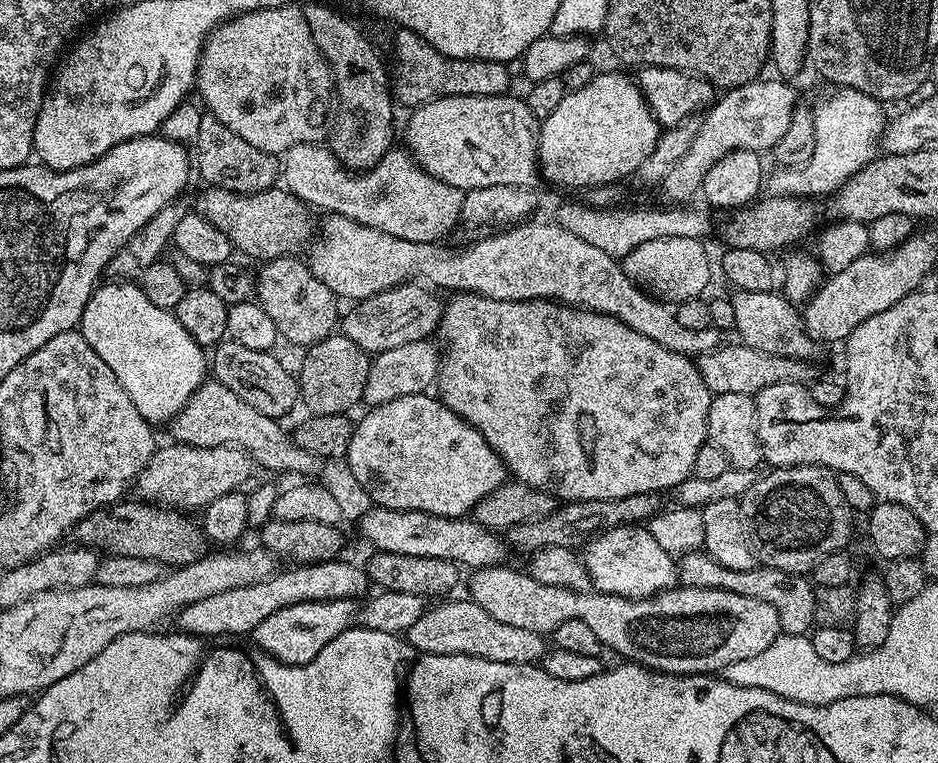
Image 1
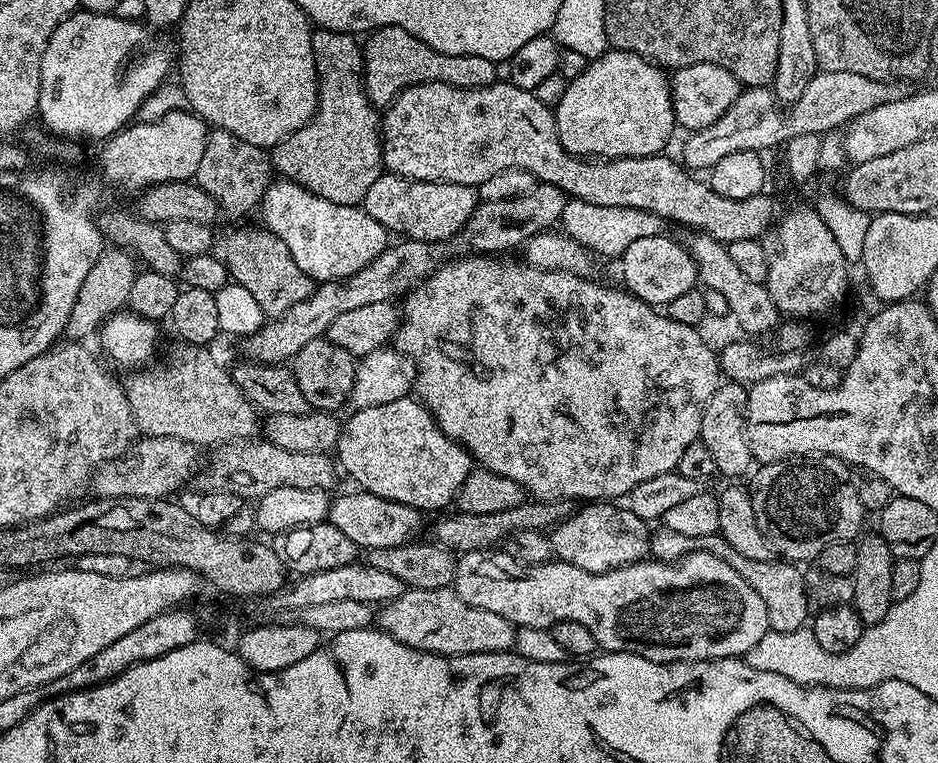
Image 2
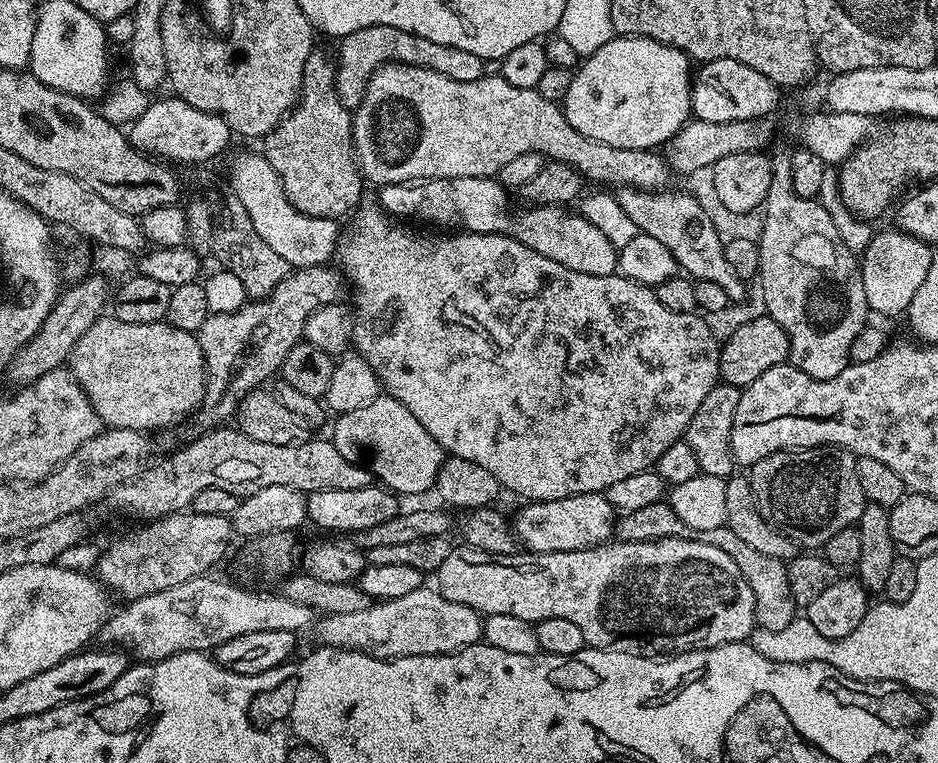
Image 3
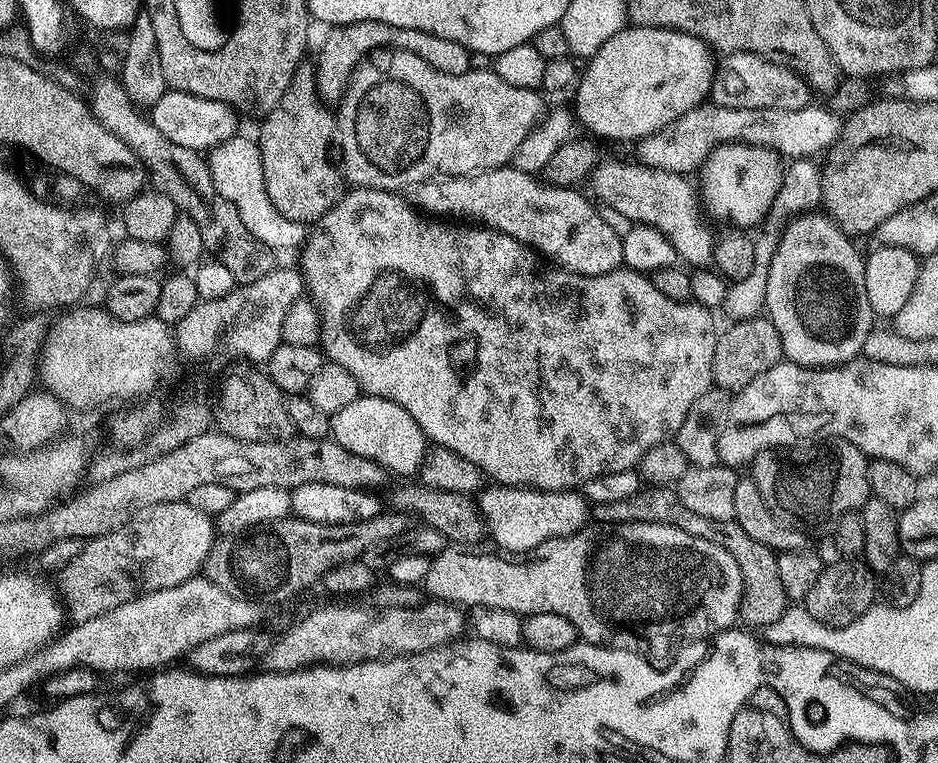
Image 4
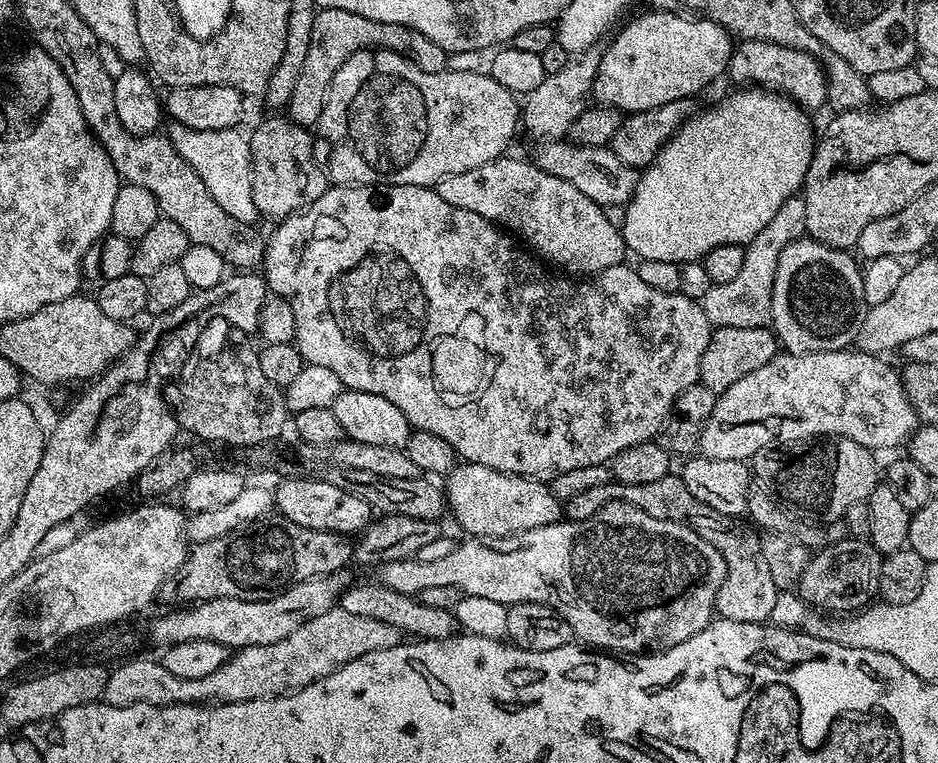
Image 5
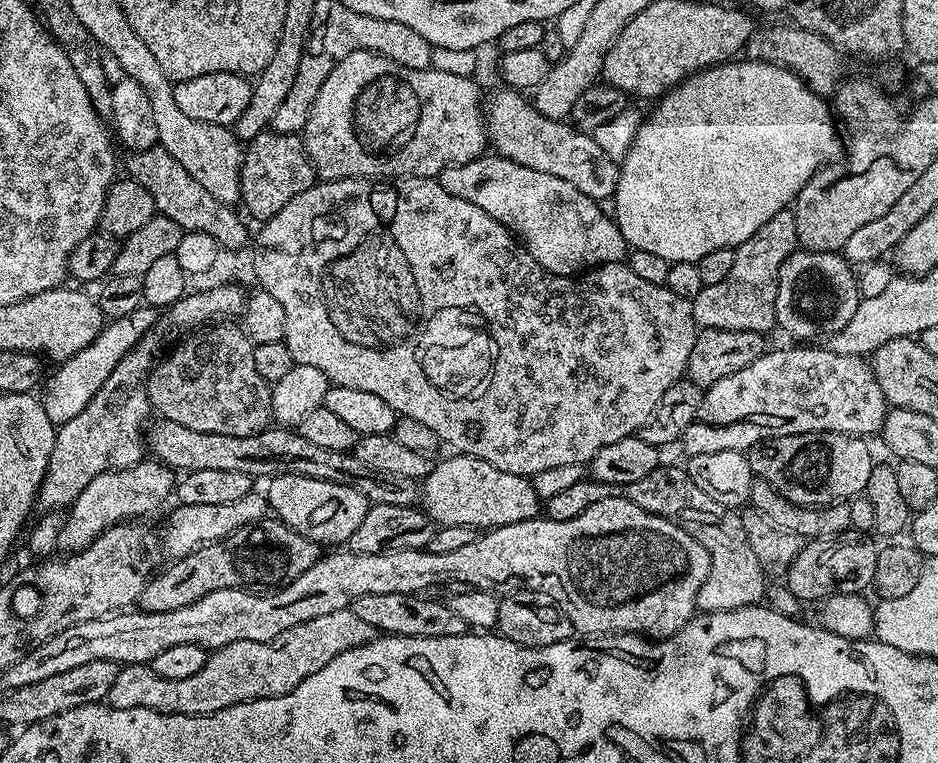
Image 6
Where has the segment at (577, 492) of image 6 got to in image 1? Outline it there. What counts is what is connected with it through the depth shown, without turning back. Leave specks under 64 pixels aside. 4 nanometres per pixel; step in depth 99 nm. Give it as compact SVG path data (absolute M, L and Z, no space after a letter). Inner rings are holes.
M703 550L685 552L678 560L678 580L685 588L717 588L718 590L730 590L734 594L746 594L746 598L758 598L758 602L770 602L774 610L778 610L778 622L780 630L786 636L808 636L816 624L816 593L817 589L803 575L795 572L783 572L757 566L750 570L730 570L719 560L708 555Z

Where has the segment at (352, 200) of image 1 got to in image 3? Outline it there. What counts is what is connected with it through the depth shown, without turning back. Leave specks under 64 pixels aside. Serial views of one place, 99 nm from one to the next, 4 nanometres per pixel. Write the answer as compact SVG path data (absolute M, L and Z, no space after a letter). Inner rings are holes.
M479 176L478 178L446 178L445 180L418 180L411 184L386 184L379 189L380 200L378 200L379 207L383 208L389 216L399 218L404 222L412 222L408 220L421 220L424 224L437 224L437 229L440 230L459 230L461 232L501 232L504 236L513 236L518 242L522 242L522 246L530 246L530 250L538 250L538 254L543 254L544 257L558 262L561 266L566 266L566 270L578 270L582 274L598 274L599 276L611 276L618 268L618 250L610 242L610 238L606 238L606 234L600 233L596 227L586 222L586 218L581 216L579 211L573 210L568 206L561 206L558 204L534 204L531 206L523 206L515 212L512 209L512 200L509 189L505 188L500 183L499 179L491 176Z

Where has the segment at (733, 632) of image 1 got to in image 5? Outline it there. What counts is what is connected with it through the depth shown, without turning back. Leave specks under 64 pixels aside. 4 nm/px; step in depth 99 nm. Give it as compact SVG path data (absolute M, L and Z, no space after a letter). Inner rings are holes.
M610 502L610 506L602 506L598 514L585 520L564 518L550 526L538 526L538 530L526 530L513 536L464 538L464 541L461 539L457 543L454 550L450 550L450 554L445 554L444 557L434 562L418 562L415 558L395 560L389 564L379 565L378 572L380 572L379 583L386 585L390 590L398 590L398 594L406 594L415 598L419 597L422 590L431 589L434 586L456 586L463 595L491 598L493 602L502 602L506 605L518 602L545 604L562 618L566 618L566 622L570 622L572 635L581 645L593 650L607 650L613 654L651 654L678 646L678 642L686 642L686 638L694 638L694 634L698 634L707 624L712 623L716 611L716 591L726 578L726 562L722 554L718 554L718 550L714 550L710 542L694 534L694 530L662 518L650 518L650 514L638 510L638 506L630 506L626 502Z

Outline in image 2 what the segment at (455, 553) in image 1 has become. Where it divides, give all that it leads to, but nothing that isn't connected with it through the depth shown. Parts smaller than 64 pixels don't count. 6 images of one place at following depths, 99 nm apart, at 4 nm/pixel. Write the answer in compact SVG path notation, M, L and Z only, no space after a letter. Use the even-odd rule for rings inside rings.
M352 490L356 492L344 492L340 497L333 499L328 505L327 523L338 526L350 542L354 542L357 549L367 550L369 548L385 548L386 546L398 546L399 544L409 543L420 532L424 520L426 524L425 513L414 506L406 506L402 502L390 502L390 498L378 498L378 494L370 494L363 490Z

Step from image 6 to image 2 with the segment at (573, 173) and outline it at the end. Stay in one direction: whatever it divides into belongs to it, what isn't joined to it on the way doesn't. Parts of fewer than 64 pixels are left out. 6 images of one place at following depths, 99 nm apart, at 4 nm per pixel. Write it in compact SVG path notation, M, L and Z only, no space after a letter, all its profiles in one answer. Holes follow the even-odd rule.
M692 234L686 240L688 253L696 263L696 274L699 283L704 288L718 290L718 294L726 297L726 306L731 319L736 319L736 324L741 328L741 333L752 338L760 338L763 332L771 333L781 323L782 313L774 306L767 287L758 282L750 282L750 278L742 278L738 265L728 257L728 250L720 241L705 234Z

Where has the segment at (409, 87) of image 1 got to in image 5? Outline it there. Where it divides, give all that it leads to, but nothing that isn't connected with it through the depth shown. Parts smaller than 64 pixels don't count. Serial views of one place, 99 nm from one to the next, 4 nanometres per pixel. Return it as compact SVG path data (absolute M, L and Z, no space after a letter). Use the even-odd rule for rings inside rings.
M321 8L314 18L314 26L310 30L309 54L302 65L298 82L295 83L294 94L286 107L288 119L307 128L315 129L320 123L322 106L326 102L326 94L330 90L330 82L334 74L338 74L338 66L350 58L350 54L366 52L374 48L385 48L418 66L418 70L426 70L426 74L438 74L448 67L449 53L438 46L438 42L430 42L426 34L418 34L410 26L398 26L394 22L374 22L374 18L362 18L362 14L350 14L350 10L334 10Z

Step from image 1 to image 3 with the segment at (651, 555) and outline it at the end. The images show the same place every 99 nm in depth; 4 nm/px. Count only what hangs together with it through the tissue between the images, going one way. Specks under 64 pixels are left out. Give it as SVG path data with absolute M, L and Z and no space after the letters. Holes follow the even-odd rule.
M599 492L574 494L570 498L554 498L550 502L533 500L514 516L516 538L529 552L565 552L586 550L607 544L614 536L618 513L605 496Z

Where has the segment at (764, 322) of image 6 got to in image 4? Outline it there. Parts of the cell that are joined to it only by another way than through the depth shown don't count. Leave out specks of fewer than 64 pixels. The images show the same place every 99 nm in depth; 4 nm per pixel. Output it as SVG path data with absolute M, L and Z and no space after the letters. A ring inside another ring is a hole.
M796 158L785 167L780 189L770 206L766 223L763 225L764 233L755 237L754 270L750 270L747 278L731 281L728 285L722 312L729 316L727 318L729 321L749 320L764 312L766 278L770 274L770 262L774 262L774 250L778 250L780 233L786 230L789 220L815 213L821 207L820 168L816 163L817 161L812 158Z

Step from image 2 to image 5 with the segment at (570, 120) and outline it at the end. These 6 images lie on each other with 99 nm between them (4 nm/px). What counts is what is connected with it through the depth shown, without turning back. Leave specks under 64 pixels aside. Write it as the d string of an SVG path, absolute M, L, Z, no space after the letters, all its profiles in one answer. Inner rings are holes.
M644 10L641 16L636 16L620 33L617 34L616 40L612 40L608 44L608 49L603 49L600 52L600 65L598 66L598 74L596 80L592 84L592 96L595 97L601 105L609 106L619 110L624 114L634 112L645 112L646 110L654 110L658 106L666 106L675 100L687 100L695 97L695 92L703 90L707 84L712 84L721 75L725 75L728 63L734 51L734 37L731 32L728 32L720 24L715 24L714 21L707 18L693 18L688 14L681 14L676 10Z

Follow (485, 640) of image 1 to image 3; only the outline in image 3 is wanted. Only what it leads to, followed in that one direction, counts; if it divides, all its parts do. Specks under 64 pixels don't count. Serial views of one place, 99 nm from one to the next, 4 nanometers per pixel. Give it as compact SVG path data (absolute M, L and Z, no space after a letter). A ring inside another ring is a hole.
M428 586L402 598L375 602L369 609L354 614L325 615L320 621L320 636L324 639L321 641L327 647L350 648L367 656L377 656L380 660L397 660L403 656L445 656L447 652L460 652L482 640L481 613L470 606L462 606L462 602L450 602L441 592Z

